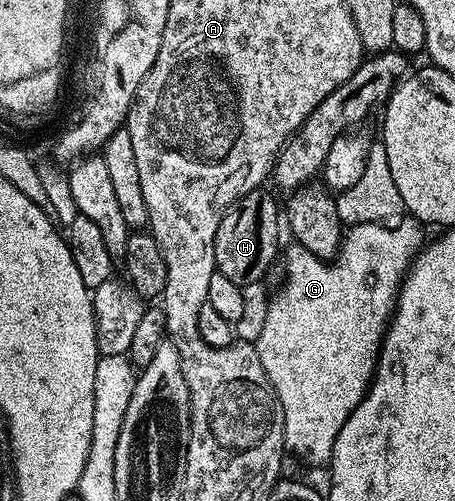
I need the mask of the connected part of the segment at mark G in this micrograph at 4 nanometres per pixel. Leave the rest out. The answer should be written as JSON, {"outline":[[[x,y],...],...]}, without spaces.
{"outline":[[[405,220],[399,226],[357,224],[344,233],[339,252],[331,261],[313,256],[298,244],[291,244],[287,250],[283,287],[267,306],[253,354],[281,400],[283,445],[307,466],[326,467],[330,463],[337,432],[341,432],[345,420],[349,420],[371,386],[399,290],[425,242],[422,229],[415,220]]]}

